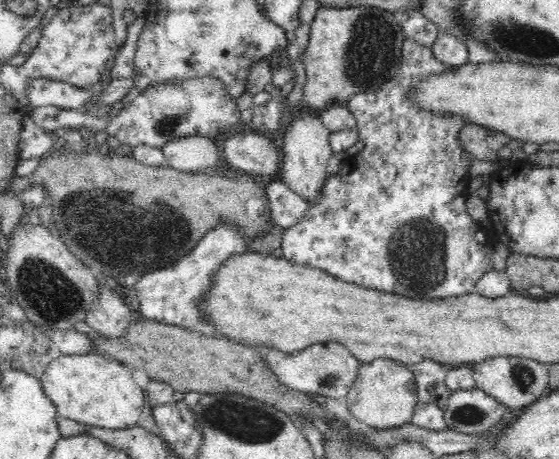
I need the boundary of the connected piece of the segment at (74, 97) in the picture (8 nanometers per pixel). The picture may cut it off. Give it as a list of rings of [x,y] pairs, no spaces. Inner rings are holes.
[[[31,78],[26,83],[26,111],[33,111],[45,105],[83,110],[84,105],[103,89],[105,89],[103,80],[91,89],[79,89],[63,81]]]

